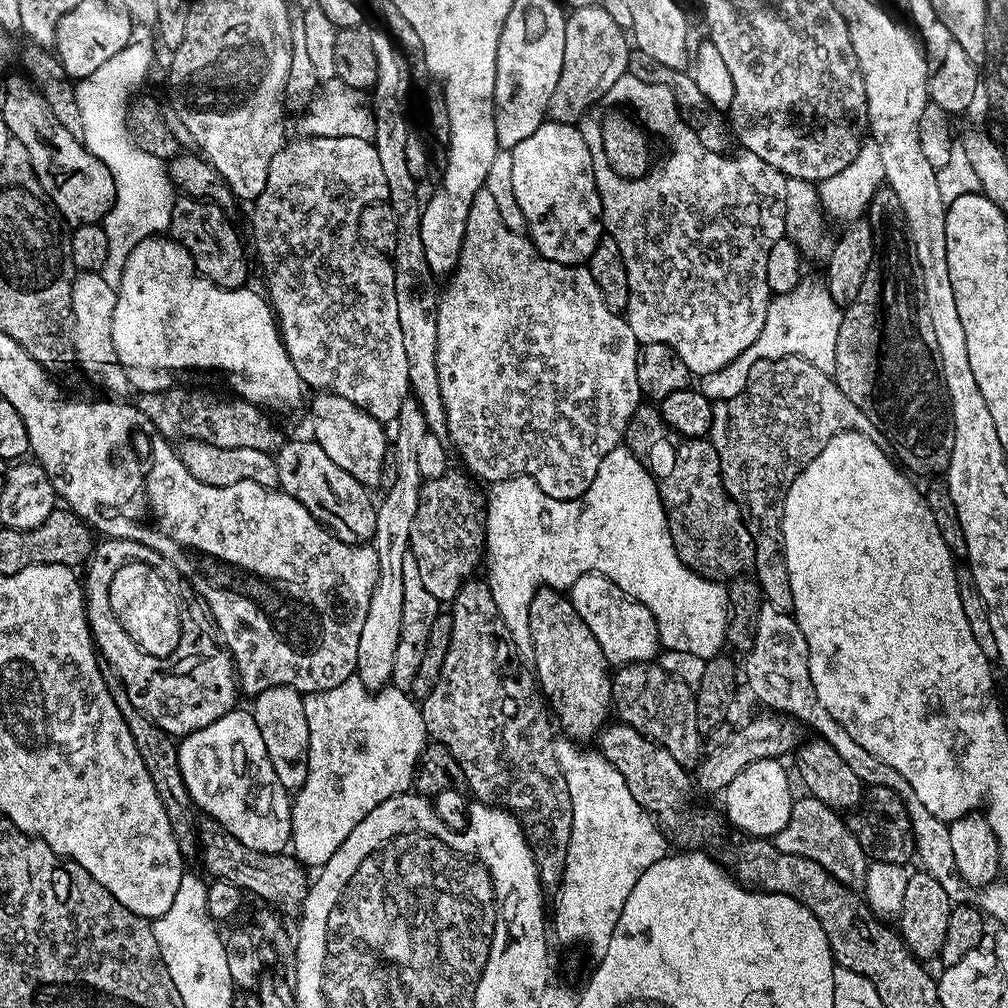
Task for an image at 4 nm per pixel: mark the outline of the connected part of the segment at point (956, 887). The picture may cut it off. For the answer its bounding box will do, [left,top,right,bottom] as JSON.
[743,602,969,905]

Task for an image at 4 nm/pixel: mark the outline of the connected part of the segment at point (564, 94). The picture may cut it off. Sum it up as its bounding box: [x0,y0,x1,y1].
[548,3,630,124]

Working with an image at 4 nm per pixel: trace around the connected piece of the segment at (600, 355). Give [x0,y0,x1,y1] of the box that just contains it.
[434,187,642,500]

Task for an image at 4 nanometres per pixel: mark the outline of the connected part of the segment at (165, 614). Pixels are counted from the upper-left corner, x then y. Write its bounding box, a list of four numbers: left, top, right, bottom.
[108,560,182,657]

